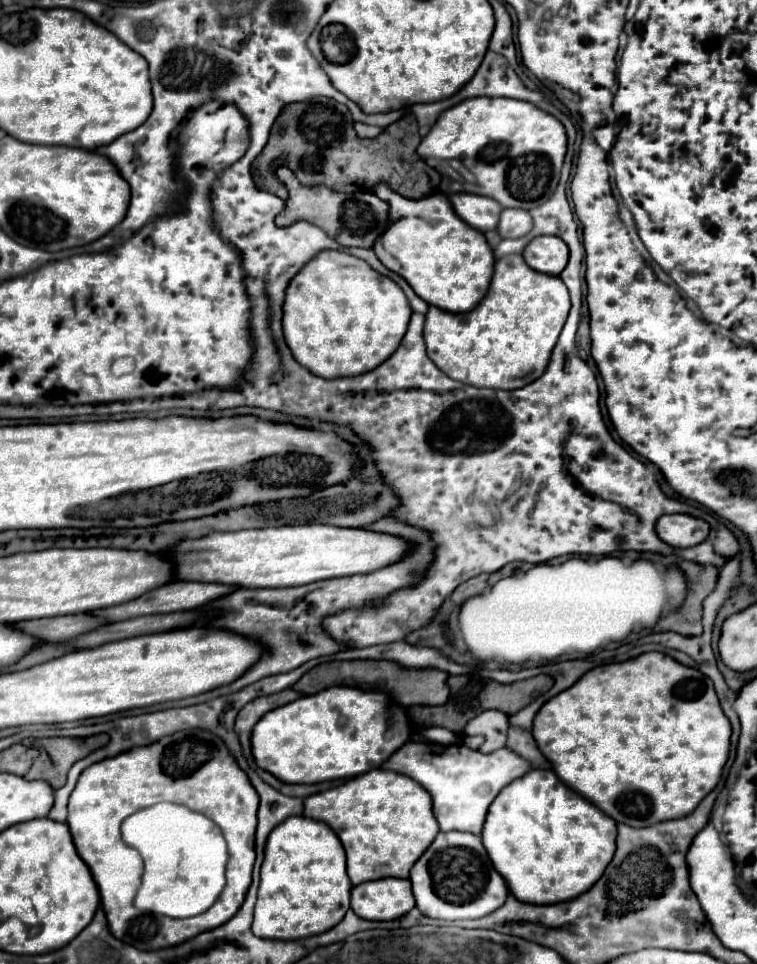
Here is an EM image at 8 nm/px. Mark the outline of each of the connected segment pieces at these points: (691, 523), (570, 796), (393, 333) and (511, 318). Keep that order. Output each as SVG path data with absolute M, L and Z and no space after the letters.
M667 514L657 520L657 534L671 546L695 546L709 536L709 524L689 514Z
M529 770L489 806L483 846L521 902L555 904L587 892L615 854L615 820L567 788L553 770Z
M321 250L289 282L283 302L283 336L293 358L321 378L357 376L389 358L409 324L411 308L403 290L387 276L377 274L365 260L341 250Z
M509 254L495 262L489 292L473 310L453 314L429 306L423 328L427 354L453 380L515 390L541 376L569 308L569 292L559 276L539 274L525 264L521 254Z

